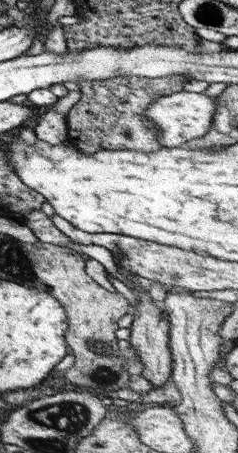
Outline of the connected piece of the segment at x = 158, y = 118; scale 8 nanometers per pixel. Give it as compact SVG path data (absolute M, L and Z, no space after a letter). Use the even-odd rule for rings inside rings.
M179 91L161 97L143 112L143 117L152 123L159 145L165 148L179 148L190 140L210 134L210 125L215 112L215 98L202 93Z

